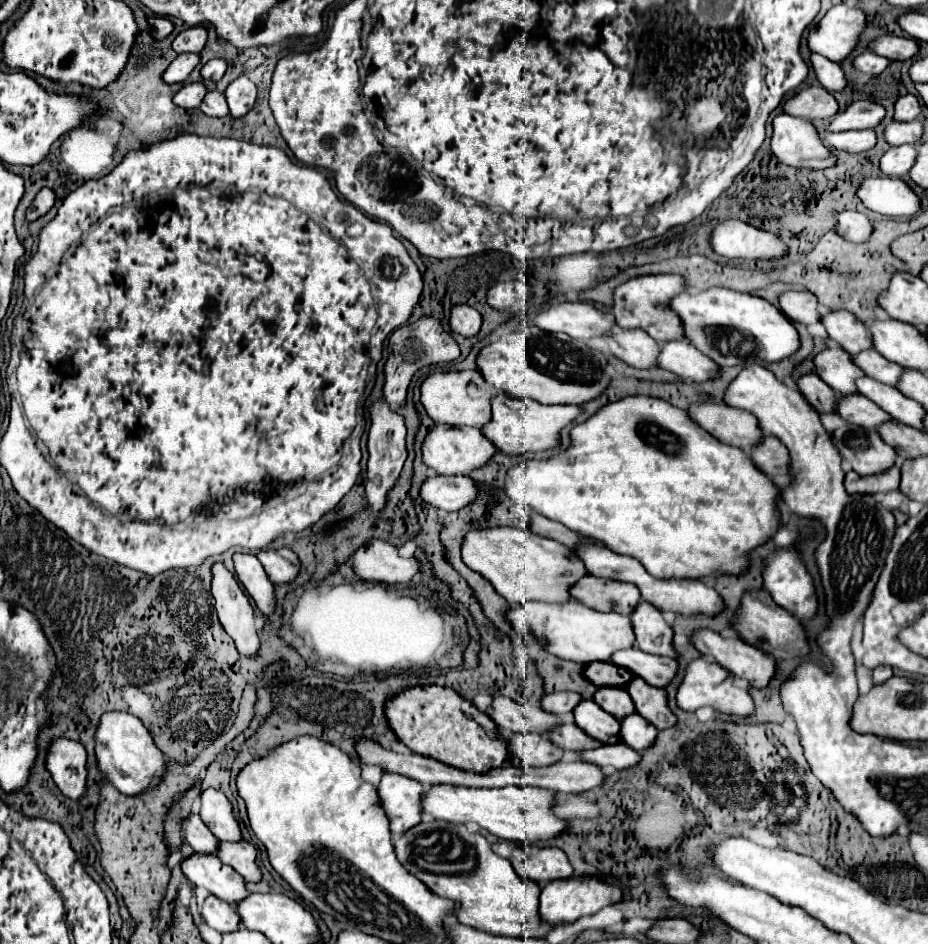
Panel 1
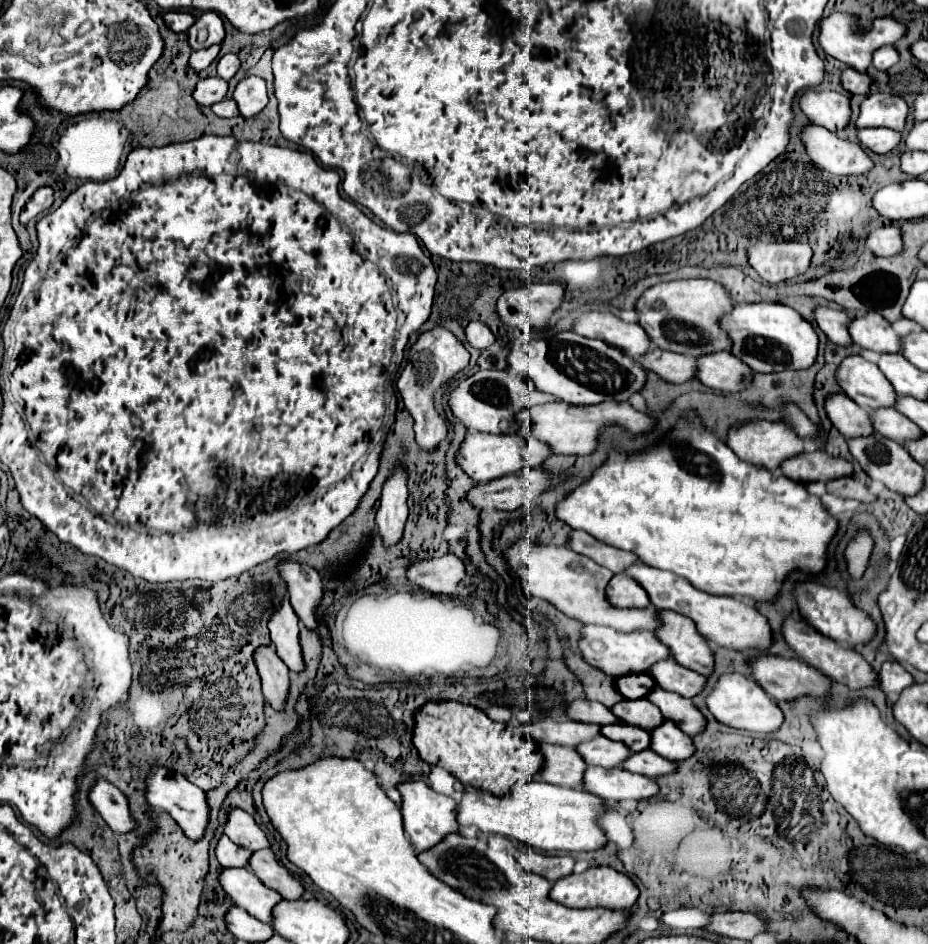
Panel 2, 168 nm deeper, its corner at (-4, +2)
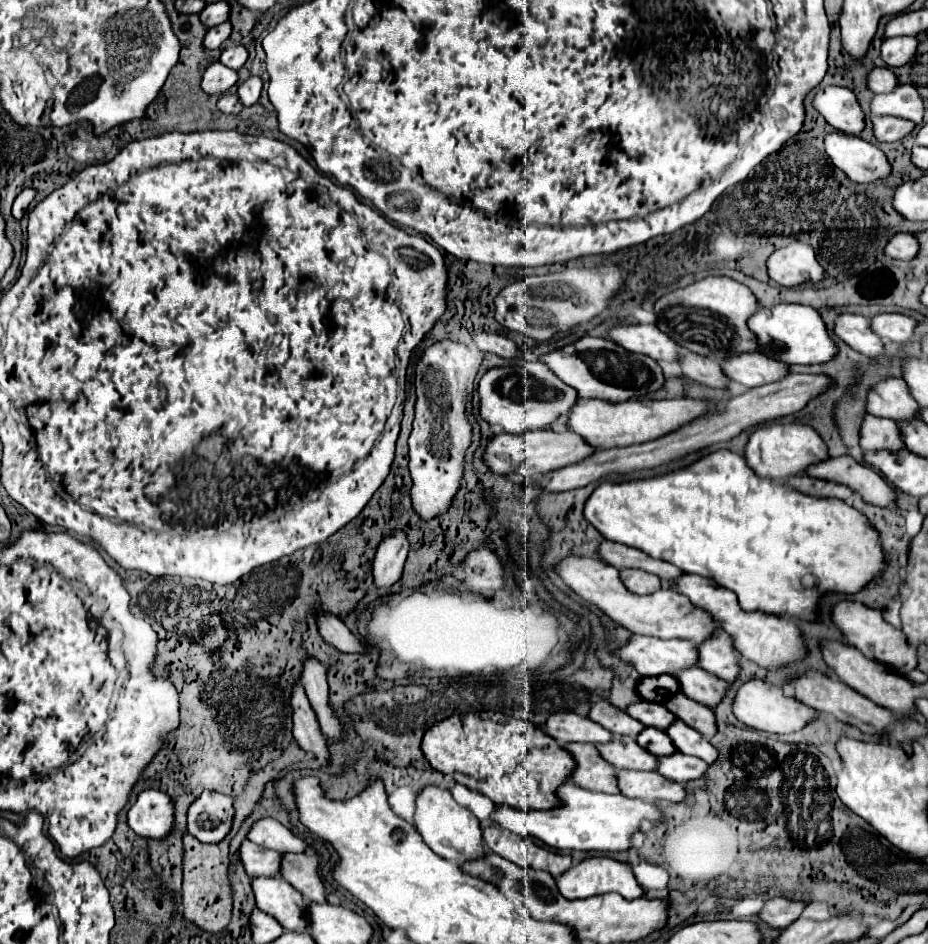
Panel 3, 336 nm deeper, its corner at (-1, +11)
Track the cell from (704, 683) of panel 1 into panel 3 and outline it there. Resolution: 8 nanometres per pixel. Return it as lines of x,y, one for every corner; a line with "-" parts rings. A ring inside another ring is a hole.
749,680
747,684
743,684
739,688
737,698
733,702
733,714
743,724
747,724
755,730
761,730
761,732
771,732
771,734
799,732
799,730
803,730
805,726
809,726
811,722
815,722
819,718
819,712
801,704
797,698
785,696
779,686
771,686
763,680

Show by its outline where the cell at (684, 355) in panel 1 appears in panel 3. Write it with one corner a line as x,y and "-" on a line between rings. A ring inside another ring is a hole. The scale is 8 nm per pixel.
751,352
751,354
741,354
741,356
733,356
725,360
723,372
731,380
747,388
757,388
763,384
783,380
785,376
789,376
791,366
779,360
769,360
761,352

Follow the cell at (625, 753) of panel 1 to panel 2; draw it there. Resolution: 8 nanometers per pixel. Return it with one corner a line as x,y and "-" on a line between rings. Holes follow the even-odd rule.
644,749
640,753
630,753
624,759
622,769
632,771
632,773
640,773
640,775
646,775
646,777
660,777
660,775
676,769
676,763
660,757
652,749

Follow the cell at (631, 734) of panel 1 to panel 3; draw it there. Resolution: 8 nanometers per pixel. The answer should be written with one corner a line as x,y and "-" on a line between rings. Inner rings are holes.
677,720
677,724
673,724
673,728
667,728
667,734
679,752
697,756
697,758
705,760
707,764
713,764
717,760
717,754
719,754
717,748
707,738
703,738
699,732
695,732
687,724
683,724
681,720

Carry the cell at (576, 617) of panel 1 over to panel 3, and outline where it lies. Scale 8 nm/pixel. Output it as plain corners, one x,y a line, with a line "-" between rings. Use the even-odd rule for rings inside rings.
633,636
631,642
617,652
617,656
629,660
641,676
675,676
681,670
699,664
697,644
685,640
661,640
653,636

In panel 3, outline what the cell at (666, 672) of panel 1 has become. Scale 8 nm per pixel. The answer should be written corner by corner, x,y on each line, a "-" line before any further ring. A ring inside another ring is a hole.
703,668
685,670
677,678
681,684
681,692
707,708
715,708
725,698
727,690
731,688
729,682
717,678
715,674

